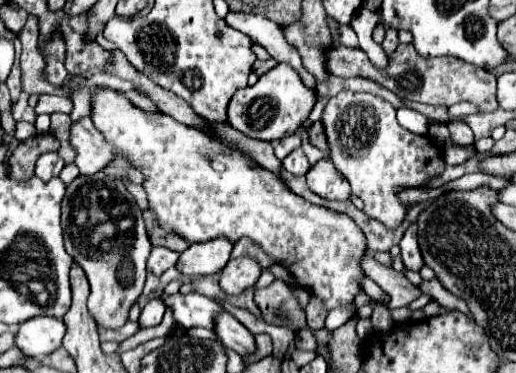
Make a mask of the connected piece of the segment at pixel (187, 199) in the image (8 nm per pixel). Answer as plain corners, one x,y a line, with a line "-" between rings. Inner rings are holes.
95,91
91,111
95,127
115,145
117,155
127,155
133,165
143,171
143,187
149,195
151,211
157,215
163,229
183,235
189,243
203,243
215,237
227,237
235,243
241,237
251,237
267,255
291,271
303,287
323,299
327,309
355,307
355,295
361,293
359,281
365,277
359,267
359,255
363,255
365,243
363,233
355,227
355,223
351,223
351,219
347,219
347,215
307,203
289,187
283,187
271,171
259,167
253,159
247,159
247,155
231,151
221,143
211,143
211,139
199,135
199,131
183,127
183,123
171,119
169,115
141,111
117,91

